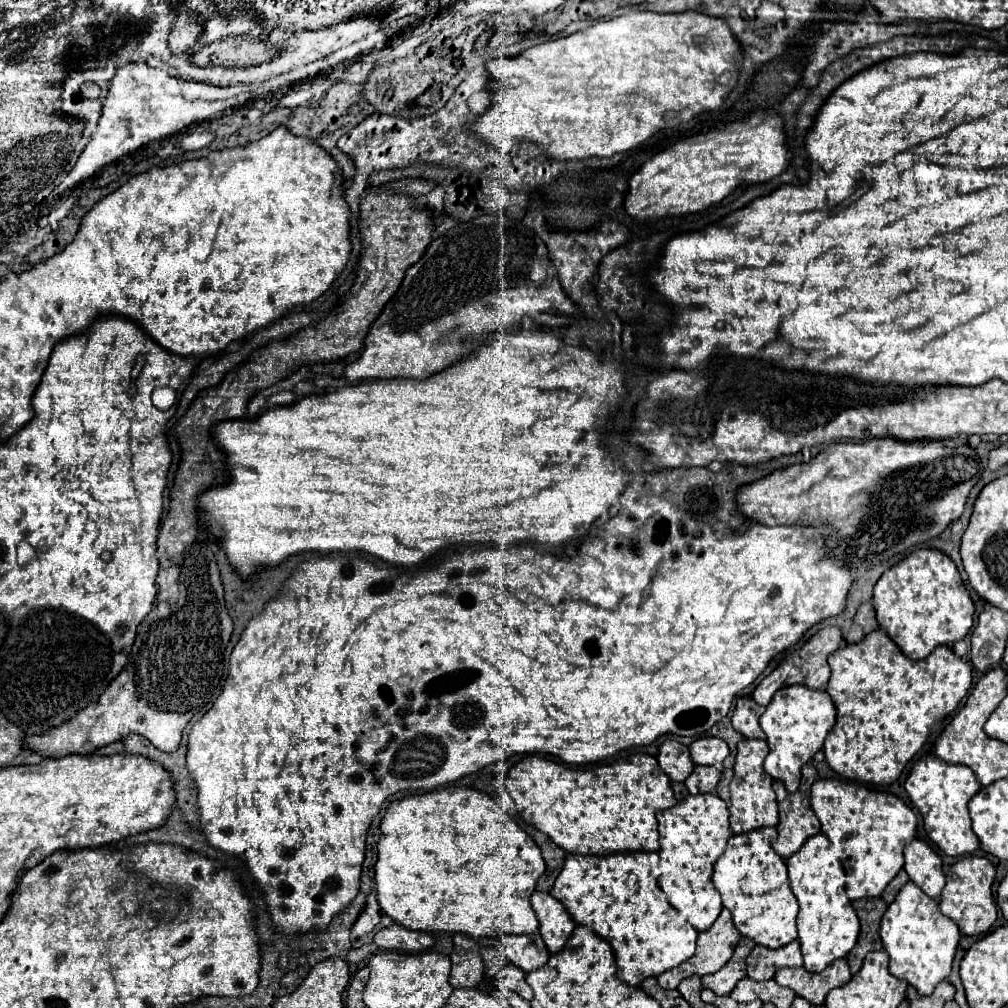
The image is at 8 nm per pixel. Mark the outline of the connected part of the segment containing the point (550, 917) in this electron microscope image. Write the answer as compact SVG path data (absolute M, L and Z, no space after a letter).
M535 892L531 896L531 906L539 920L539 934L543 936L549 952L557 954L573 934L575 922L571 920L563 904L559 904L547 892Z

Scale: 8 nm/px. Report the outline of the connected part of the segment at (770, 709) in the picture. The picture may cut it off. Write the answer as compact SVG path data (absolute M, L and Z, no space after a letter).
M795 684L781 688L761 716L761 730L767 736L769 754L765 758L765 772L783 782L787 792L797 792L801 780L801 766L823 748L825 736L835 726L835 704L825 690L811 690Z

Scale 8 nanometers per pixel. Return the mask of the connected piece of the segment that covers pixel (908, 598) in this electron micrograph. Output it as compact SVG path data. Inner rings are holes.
M921 548L921 550L911 552L899 564L895 564L883 572L879 582L875 584L873 608L877 612L879 626L901 648L901 652L905 656L909 656L911 660L923 660L937 646L943 646L943 644L953 646L957 640L963 640L973 626L973 614L975 614L973 600L971 600L967 588L961 586L961 576L959 576L957 566L953 564L953 560L947 554L943 554L939 550L931 550L931 548Z

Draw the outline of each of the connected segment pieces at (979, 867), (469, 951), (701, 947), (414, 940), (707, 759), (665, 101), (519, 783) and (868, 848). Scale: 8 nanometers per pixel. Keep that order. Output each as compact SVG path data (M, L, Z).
M983 856L961 858L949 868L947 884L941 892L939 908L945 916L955 920L961 934L965 934L965 936L985 934L997 920L997 906L995 906L995 898L993 898L993 890L991 890L993 880L995 880L995 866Z
M455 934L453 936L453 952L451 952L451 976L449 982L453 988L475 988L481 978L483 978L483 960L479 956L479 946L473 938L467 938L463 934Z
M723 908L719 918L713 922L713 926L699 934L695 954L687 962L657 976L659 986L665 990L673 990L687 976L693 976L693 974L705 976L705 974L717 972L729 962L739 940L741 940L741 934L737 932L729 910Z
M391 924L375 934L373 942L381 950L397 950L397 952L425 952L433 946L433 938L427 932L407 930L399 924Z
M697 738L691 746L691 758L695 764L703 766L721 766L721 762L729 756L729 746L721 738Z
M631 10L631 12L627 12L627 14L619 16L619 18L597 22L595 26L579 30L579 32L575 32L571 36L533 46L533 48L525 50L517 58L505 58L505 60L487 62L487 71L490 78L493 78L493 81L498 84L498 88L492 91L491 107L487 109L483 116L479 116L471 124L471 132L481 136L493 148L499 148L499 152L503 152L503 154L509 154L511 148L517 148L521 144L521 140L529 140L529 142L535 142L537 146L541 146L551 158L557 158L557 160L573 160L573 158L589 158L589 156L607 158L607 156L613 156L617 152L631 150L633 146L645 142L647 138L651 138L655 132L659 132L663 128L671 128L671 126L679 126L683 122L689 122L693 116L697 116L697 114L701 114L705 110L717 110L723 104L723 100L729 94L729 90L733 88L733 84L735 84L737 66L739 66L741 58L743 56L739 52L739 44L735 44L735 38L731 36L731 30L727 28L725 20L703 16L703 14L697 14L697 12L655 14L655 12Z
M633 754L625 760L593 768L569 768L561 762L527 756L509 770L505 786L515 802L519 816L527 824L547 834L565 852L581 856L607 856L613 852L657 852L659 832L655 814L677 804L671 780L661 770L657 758L649 754Z
M835 778L817 780L811 786L811 808L821 822L821 832L829 838L831 846L839 850L839 858L845 870L845 890L849 900L879 896L885 890L885 886L903 868L903 848L915 838L915 826L917 826L915 812L895 794L879 792L879 790L875 792L865 788L863 784L835 780Z

